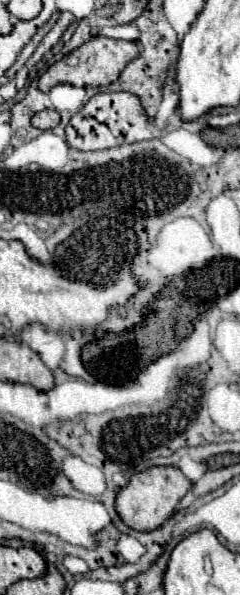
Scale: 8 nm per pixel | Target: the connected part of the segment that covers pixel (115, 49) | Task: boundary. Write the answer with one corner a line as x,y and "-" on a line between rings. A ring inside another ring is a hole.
93,37
89,41
85,41
83,45
79,45
77,49
73,49
69,55
65,55
61,61
57,61
55,65
51,65
41,77
39,77
39,91
49,91
51,87
59,85
59,83
71,83
71,85
93,85
93,87
101,87
101,85
109,85
113,83
119,73
123,71
123,67
135,59
139,55
139,47
133,41
121,41
121,39
107,39
107,37

